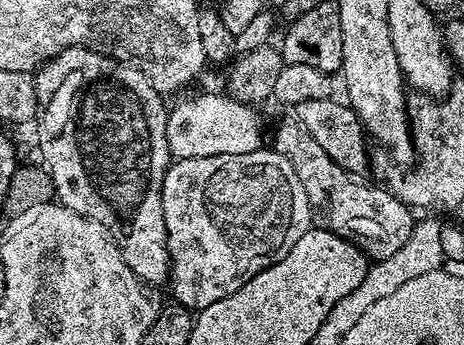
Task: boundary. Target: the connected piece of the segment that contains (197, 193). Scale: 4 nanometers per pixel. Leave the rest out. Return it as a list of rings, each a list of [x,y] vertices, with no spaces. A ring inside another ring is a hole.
[[[259,148],[247,155],[177,159],[165,170],[161,202],[169,244],[172,300],[190,311],[219,303],[259,271],[279,263],[311,228],[307,195],[286,157]]]

